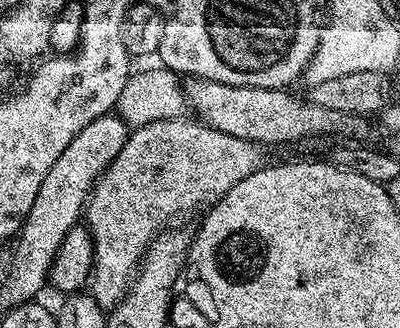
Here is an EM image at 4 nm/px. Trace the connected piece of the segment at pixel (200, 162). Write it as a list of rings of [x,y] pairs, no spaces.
[[[165,118],[131,129],[124,148],[120,148],[120,156],[116,156],[116,160],[108,164],[106,171],[90,190],[90,198],[86,201],[84,211],[84,225],[90,231],[90,243],[94,245],[94,268],[90,271],[88,293],[103,308],[118,305],[134,275],[138,273],[146,249],[156,235],[173,223],[170,221],[177,214],[182,214],[185,210],[201,211],[213,206],[233,186],[240,184],[240,180],[262,169],[267,161],[267,151],[262,143],[228,136],[201,120],[189,122],[188,118]]]

